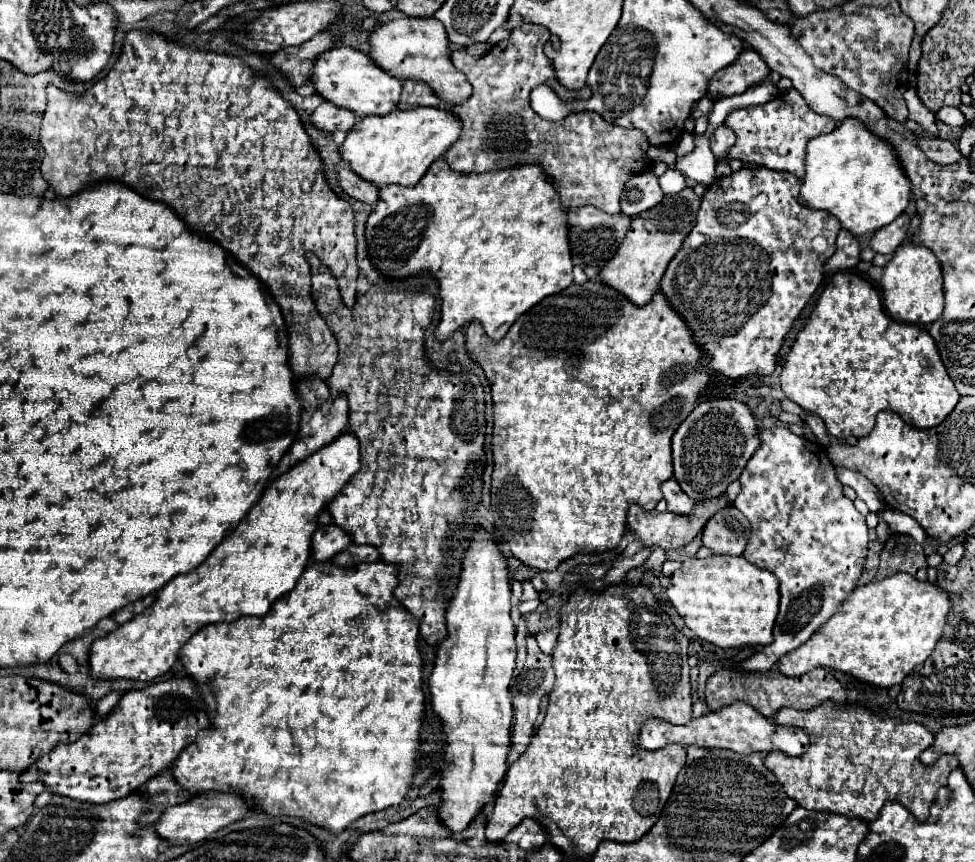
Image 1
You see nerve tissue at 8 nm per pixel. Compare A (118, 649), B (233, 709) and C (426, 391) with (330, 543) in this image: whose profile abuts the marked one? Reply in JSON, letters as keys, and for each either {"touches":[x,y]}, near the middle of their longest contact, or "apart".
{"A":{"touches":[311,542]},"B":{"touches":[319,560]},"C":{"touches":[343,530]}}

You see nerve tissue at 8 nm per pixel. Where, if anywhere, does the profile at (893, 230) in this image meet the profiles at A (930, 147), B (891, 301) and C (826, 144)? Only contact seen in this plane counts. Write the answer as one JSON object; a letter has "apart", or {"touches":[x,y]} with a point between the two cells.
{"A":"apart","B":{"touches":[899,246]},"C":{"touches":[888,223]}}

